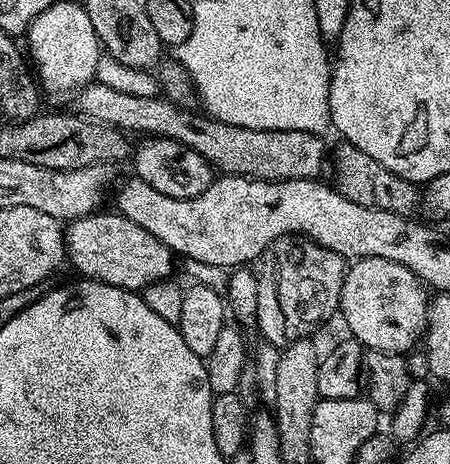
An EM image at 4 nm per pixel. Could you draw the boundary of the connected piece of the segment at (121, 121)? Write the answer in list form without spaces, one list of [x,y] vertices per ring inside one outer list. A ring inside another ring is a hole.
[[[93,83],[84,86],[84,88],[81,89],[79,93],[75,94],[74,102],[75,101],[77,107],[80,108],[77,110],[79,110],[79,112],[83,114],[83,116],[93,121],[100,121],[103,125],[113,125],[115,129],[127,131],[129,134],[144,133],[140,135],[168,137],[171,141],[182,143],[184,145],[184,148],[186,149],[193,149],[194,151],[198,151],[198,155],[202,155],[202,159],[206,159],[208,161],[208,164],[212,166],[213,170],[219,171],[221,174],[230,177],[246,177],[249,181],[289,181],[290,179],[306,179],[307,181],[311,181],[321,176],[320,172],[323,171],[324,165],[326,169],[326,162],[330,157],[329,150],[324,150],[323,140],[325,138],[319,133],[307,133],[306,131],[254,131],[253,129],[251,129],[250,127],[246,127],[245,125],[231,125],[230,123],[222,123],[217,118],[203,115],[198,111],[197,113],[190,113],[192,111],[189,108],[175,105],[172,101],[168,100],[168,98],[163,95],[153,95],[151,97],[142,97],[140,95],[126,95],[124,91],[113,91],[110,87],[106,87],[105,85],[101,85],[99,83]]]

